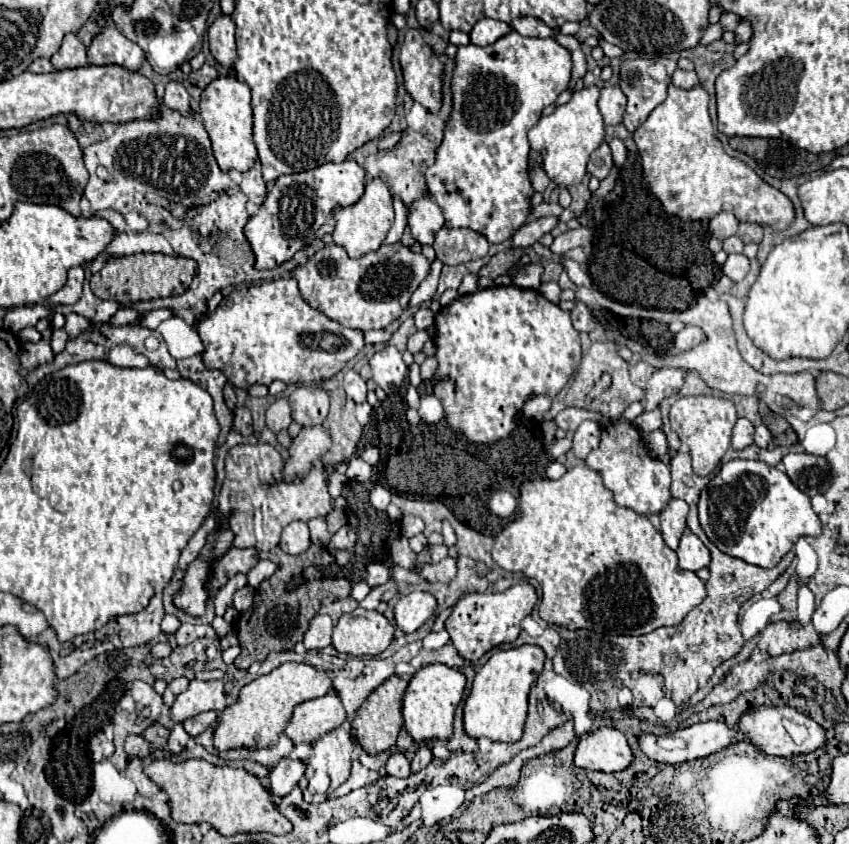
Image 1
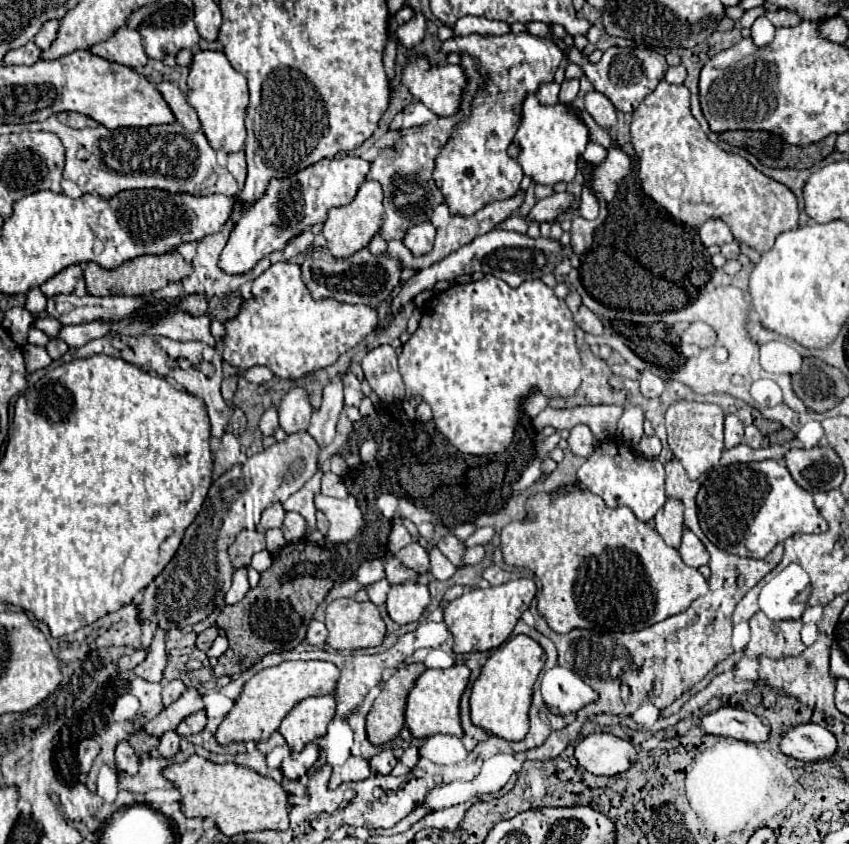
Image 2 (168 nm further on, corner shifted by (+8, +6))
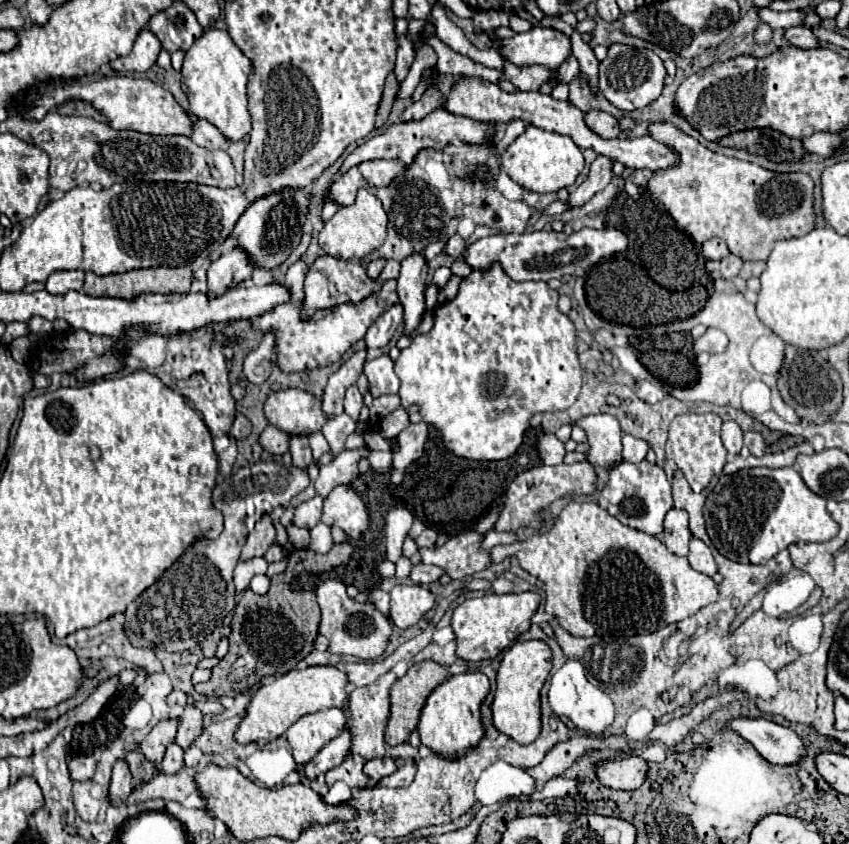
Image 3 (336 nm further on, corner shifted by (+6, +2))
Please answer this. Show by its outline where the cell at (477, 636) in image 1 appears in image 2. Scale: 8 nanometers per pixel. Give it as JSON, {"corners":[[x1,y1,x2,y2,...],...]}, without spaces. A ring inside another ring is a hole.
{"corners":[[517,578,501,586,491,588,473,588,465,592,461,598,453,600,445,608,445,626,453,634,453,652,465,654,465,652,485,652,491,648,499,648,513,632,517,620,521,618,521,612,529,608,531,600,535,598,537,586,533,580]]}

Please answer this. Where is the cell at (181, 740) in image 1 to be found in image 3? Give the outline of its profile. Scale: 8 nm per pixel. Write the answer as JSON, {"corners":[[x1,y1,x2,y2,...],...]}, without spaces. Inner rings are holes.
{"corners":[[171,744,165,752,163,762,161,762,161,772,177,774,181,768,183,768,183,748,177,744]]}

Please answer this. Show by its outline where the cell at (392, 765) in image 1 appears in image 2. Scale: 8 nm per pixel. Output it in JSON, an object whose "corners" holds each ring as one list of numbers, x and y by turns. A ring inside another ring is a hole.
{"corners":[[381,750,379,754,375,754,369,760,371,772,375,772,375,774,391,774,391,770,395,768,395,764,397,764,397,758,395,758,393,750]]}

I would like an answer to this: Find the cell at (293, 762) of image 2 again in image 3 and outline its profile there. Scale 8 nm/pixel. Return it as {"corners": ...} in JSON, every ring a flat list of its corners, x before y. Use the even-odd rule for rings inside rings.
{"corners":[[345,728,341,732,341,736,337,736,335,740,331,740,311,762,307,762,301,772,307,776,307,778,317,778,319,774,325,774,329,770,333,770,335,766,339,766,347,756,349,756,349,746,351,746,351,734,349,730]]}

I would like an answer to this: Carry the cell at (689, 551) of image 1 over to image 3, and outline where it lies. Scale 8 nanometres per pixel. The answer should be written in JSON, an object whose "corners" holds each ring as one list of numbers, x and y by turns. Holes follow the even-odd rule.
{"corners":[[691,538,691,544,689,544,689,564,701,572,701,574,707,574,707,576,713,576,717,572,717,564,713,560,713,554,709,550,709,546,699,540,699,538]]}

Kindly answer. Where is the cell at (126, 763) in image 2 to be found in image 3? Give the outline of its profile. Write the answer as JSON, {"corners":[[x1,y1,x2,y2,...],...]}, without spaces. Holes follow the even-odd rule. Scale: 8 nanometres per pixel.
{"corners":[[117,760,117,764,113,766,113,776,111,776,111,784,109,784,109,800,111,800,111,804,115,804,117,800,125,802,127,796,133,792,133,788,135,788,135,782,133,782,133,776,129,774,127,762]]}

